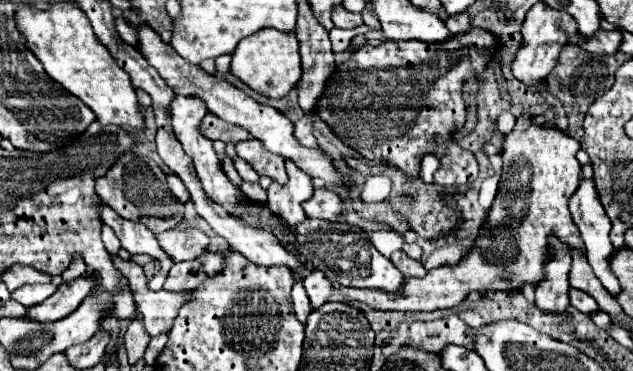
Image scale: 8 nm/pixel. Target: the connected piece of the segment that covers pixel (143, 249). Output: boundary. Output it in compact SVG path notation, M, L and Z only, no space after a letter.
M103 205L101 207L101 219L103 223L107 223L109 227L113 227L115 235L119 237L121 241L121 247L125 247L131 255L137 255L137 253L145 253L158 259L161 265L157 277L153 277L149 281L149 289L151 291L159 291L163 288L163 284L167 277L169 269L173 266L173 261L169 256L159 247L155 235L141 223L133 223L133 221L125 221L123 217L119 217L111 207Z

